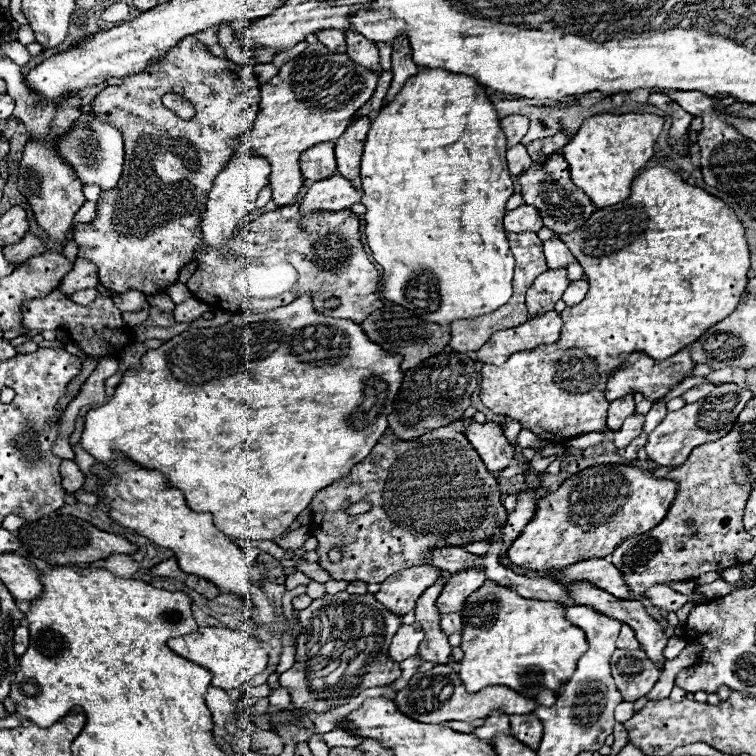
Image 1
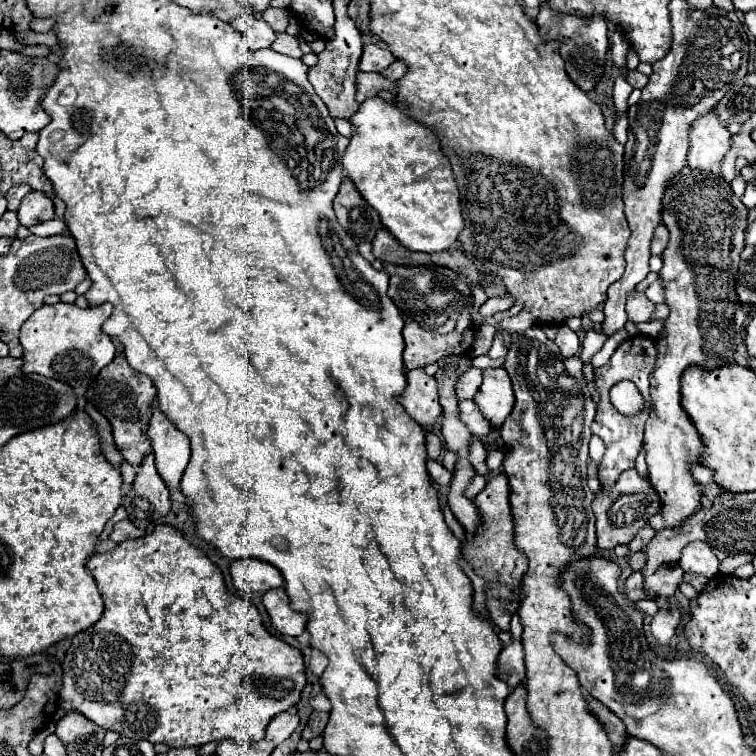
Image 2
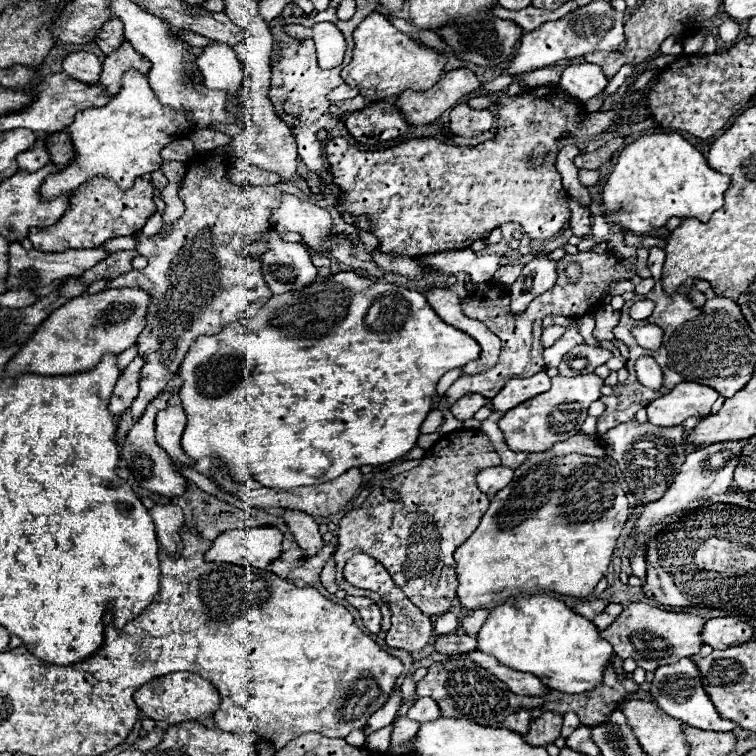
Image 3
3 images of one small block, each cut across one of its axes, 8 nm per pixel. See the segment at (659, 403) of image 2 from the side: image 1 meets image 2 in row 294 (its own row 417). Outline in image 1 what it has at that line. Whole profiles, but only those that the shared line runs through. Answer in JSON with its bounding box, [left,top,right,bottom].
[646,384,754,466]

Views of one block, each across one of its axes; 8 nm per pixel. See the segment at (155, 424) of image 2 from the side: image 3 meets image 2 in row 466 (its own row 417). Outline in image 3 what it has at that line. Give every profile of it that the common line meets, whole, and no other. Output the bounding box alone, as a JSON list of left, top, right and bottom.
[156,406,194,464]

